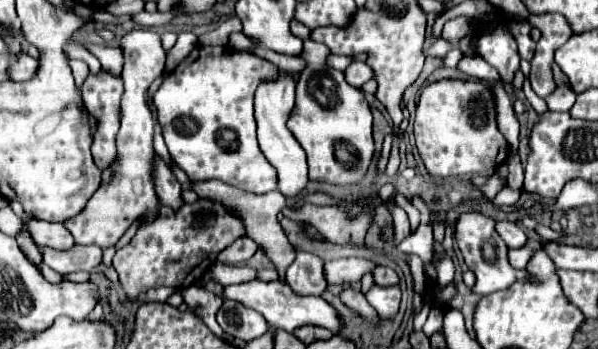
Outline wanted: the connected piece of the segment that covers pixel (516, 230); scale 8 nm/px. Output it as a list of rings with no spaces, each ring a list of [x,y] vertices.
[[[497,220],[497,222],[495,222],[495,230],[497,230],[497,234],[505,240],[505,244],[507,244],[509,248],[519,248],[519,246],[523,246],[523,244],[527,242],[527,236],[525,236],[523,228],[517,226],[517,224],[511,222],[511,220]]]

